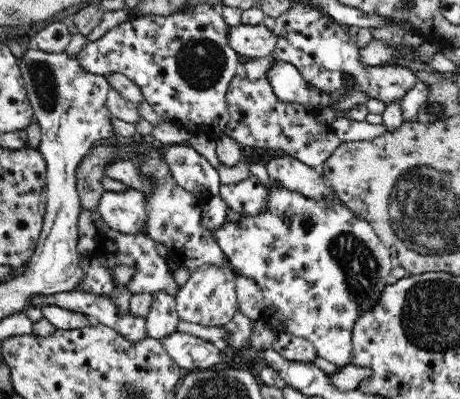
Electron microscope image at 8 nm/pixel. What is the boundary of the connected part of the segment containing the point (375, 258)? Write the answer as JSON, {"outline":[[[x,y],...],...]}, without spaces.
{"outline":[[[278,183],[278,185],[278,188],[269,190],[267,211],[263,211],[261,215],[255,215],[255,217],[245,217],[229,209],[227,221],[223,223],[223,227],[219,227],[217,231],[213,231],[214,238],[217,240],[221,251],[223,251],[230,260],[231,265],[236,269],[239,275],[248,277],[259,284],[264,299],[264,309],[261,317],[277,334],[290,333],[306,339],[315,346],[317,356],[323,357],[323,359],[337,367],[349,365],[351,364],[352,355],[353,325],[357,323],[359,317],[363,317],[365,313],[369,313],[369,311],[375,307],[375,303],[379,301],[383,289],[392,281],[392,255],[390,248],[381,241],[381,238],[376,233],[376,228],[372,224],[365,221],[365,219],[357,217],[349,208],[343,205],[339,199],[335,199],[333,203],[323,203],[322,201],[307,199],[300,193],[289,191],[287,188],[282,187],[280,183]]]}

